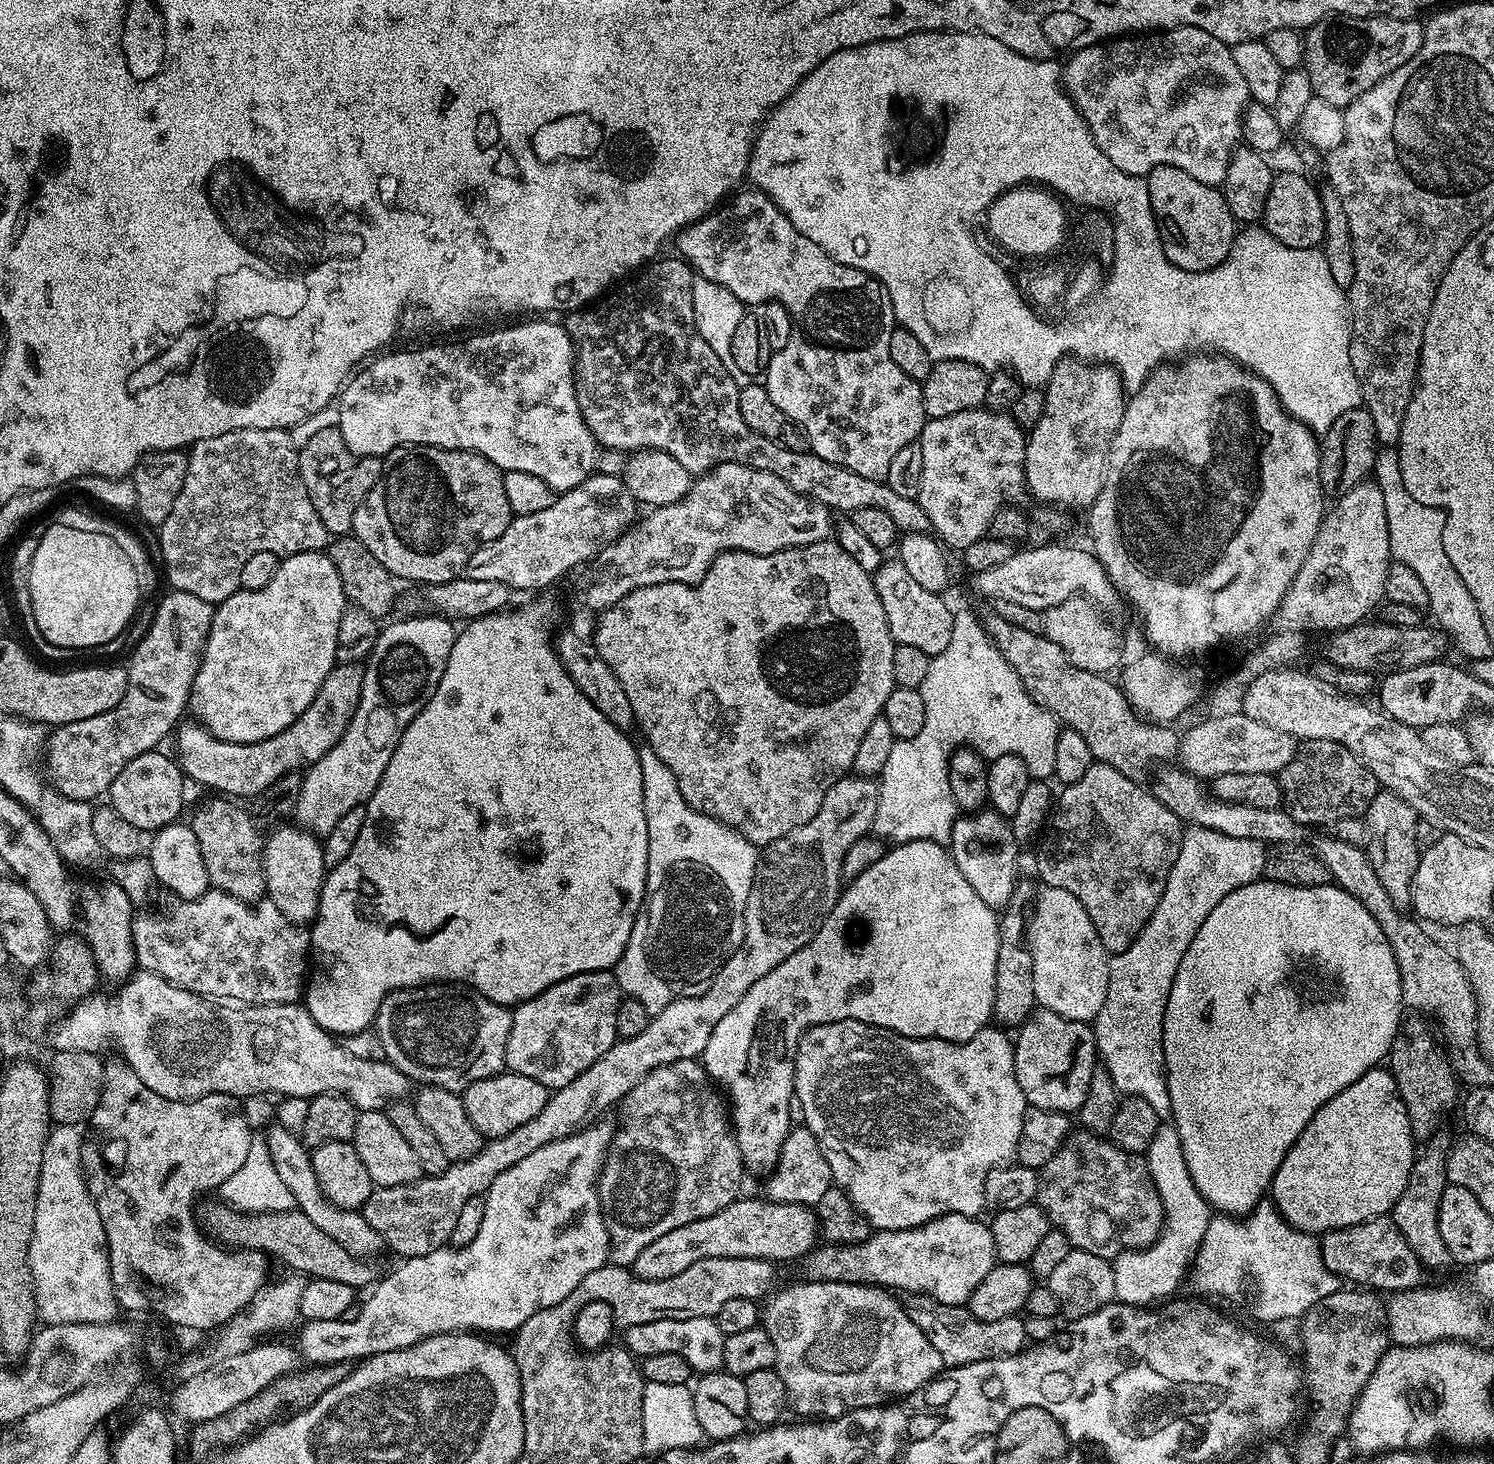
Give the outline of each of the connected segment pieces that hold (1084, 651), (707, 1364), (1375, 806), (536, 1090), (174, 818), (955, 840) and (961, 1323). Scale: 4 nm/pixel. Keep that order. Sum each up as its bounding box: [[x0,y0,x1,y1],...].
[[1042,596,1120,674],[623,1316,724,1374],[1366,790,1422,909],[462,1071,550,1138],[110,750,186,833],[950,810,1020,910],[906,1295,1029,1368]]

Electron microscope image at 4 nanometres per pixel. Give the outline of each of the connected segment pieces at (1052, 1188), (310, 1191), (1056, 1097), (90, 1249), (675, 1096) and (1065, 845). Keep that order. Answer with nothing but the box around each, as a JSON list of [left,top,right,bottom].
[[1038,1130,1164,1261],[266,1123,386,1258],[1014,1007,1098,1113],[30,1124,121,1324],[600,1059,746,1266],[1036,762,1184,954]]

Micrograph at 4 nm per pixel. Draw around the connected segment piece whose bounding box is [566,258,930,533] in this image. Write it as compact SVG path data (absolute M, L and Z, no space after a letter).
M657 258L639 274L633 275L625 288L617 287L599 302L567 313L566 327L576 348L578 410L582 410L582 418L594 434L596 443L627 454L641 452L644 448L662 450L670 454L670 458L682 462L682 466L693 474L706 473L719 464L745 464L782 478L786 486L825 504L833 513L850 514L866 506L875 506L894 518L894 526L901 533L928 532L930 518L926 518L926 510L922 510L919 500L902 498L902 494L890 490L885 481L862 478L862 474L826 462L826 458L818 458L818 454L810 450L799 452L784 448L746 426L738 410L741 385L736 383L722 358L710 350L706 338L702 338L696 329L694 310L697 305L692 301L692 267L683 258L675 259Z

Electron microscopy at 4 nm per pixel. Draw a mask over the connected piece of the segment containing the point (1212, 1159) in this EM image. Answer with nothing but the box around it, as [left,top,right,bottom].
[1162,878,1406,1218]

